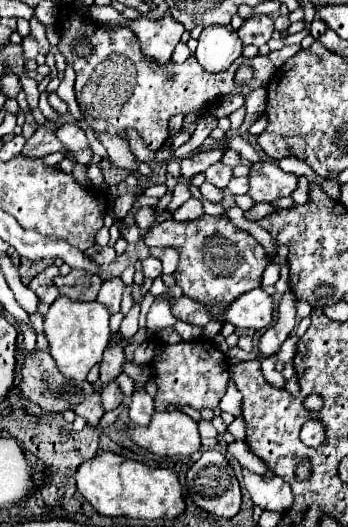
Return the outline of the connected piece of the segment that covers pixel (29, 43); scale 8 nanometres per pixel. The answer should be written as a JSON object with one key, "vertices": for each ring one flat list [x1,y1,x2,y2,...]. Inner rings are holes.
{"vertices":[[32,34,22,38,22,48,24,48,26,58,36,58,38,56,38,42,36,42,36,38]]}

